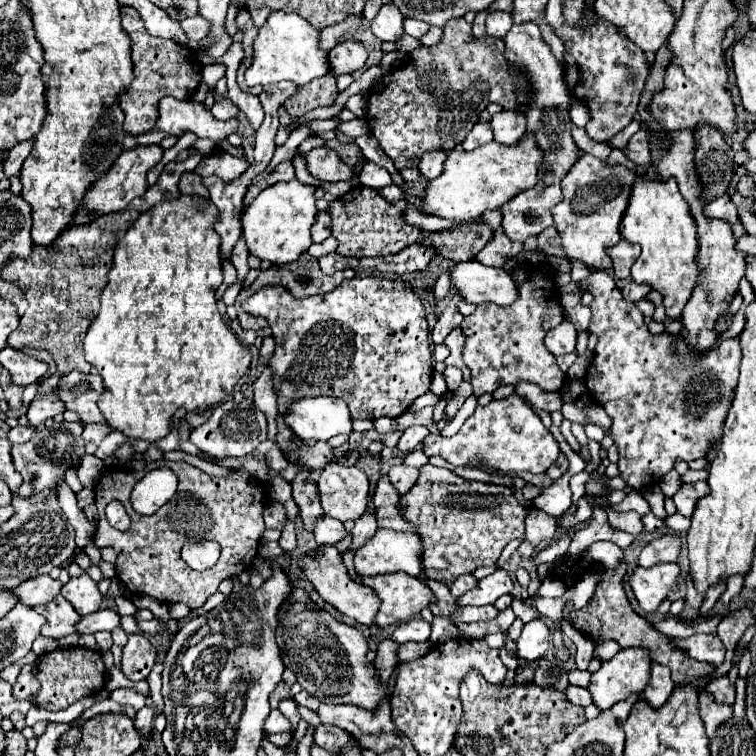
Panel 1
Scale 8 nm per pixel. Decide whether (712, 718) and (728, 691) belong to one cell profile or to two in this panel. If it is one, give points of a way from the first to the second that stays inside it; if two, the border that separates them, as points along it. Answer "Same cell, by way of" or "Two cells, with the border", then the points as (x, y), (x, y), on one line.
Two cells, with the border (703, 689), (709, 690), (709, 692), (713, 694), (715, 700), (718, 703), (732, 706)

